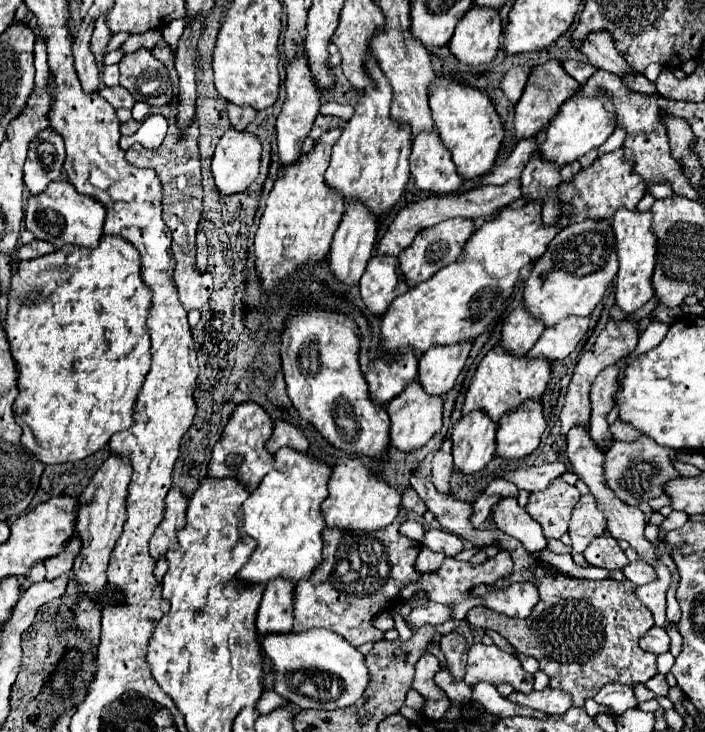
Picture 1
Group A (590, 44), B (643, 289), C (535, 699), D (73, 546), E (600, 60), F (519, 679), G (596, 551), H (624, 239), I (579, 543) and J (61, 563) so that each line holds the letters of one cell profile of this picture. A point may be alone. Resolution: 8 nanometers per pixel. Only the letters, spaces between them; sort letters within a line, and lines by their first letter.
A E
B H
C
D J
F
G
I

